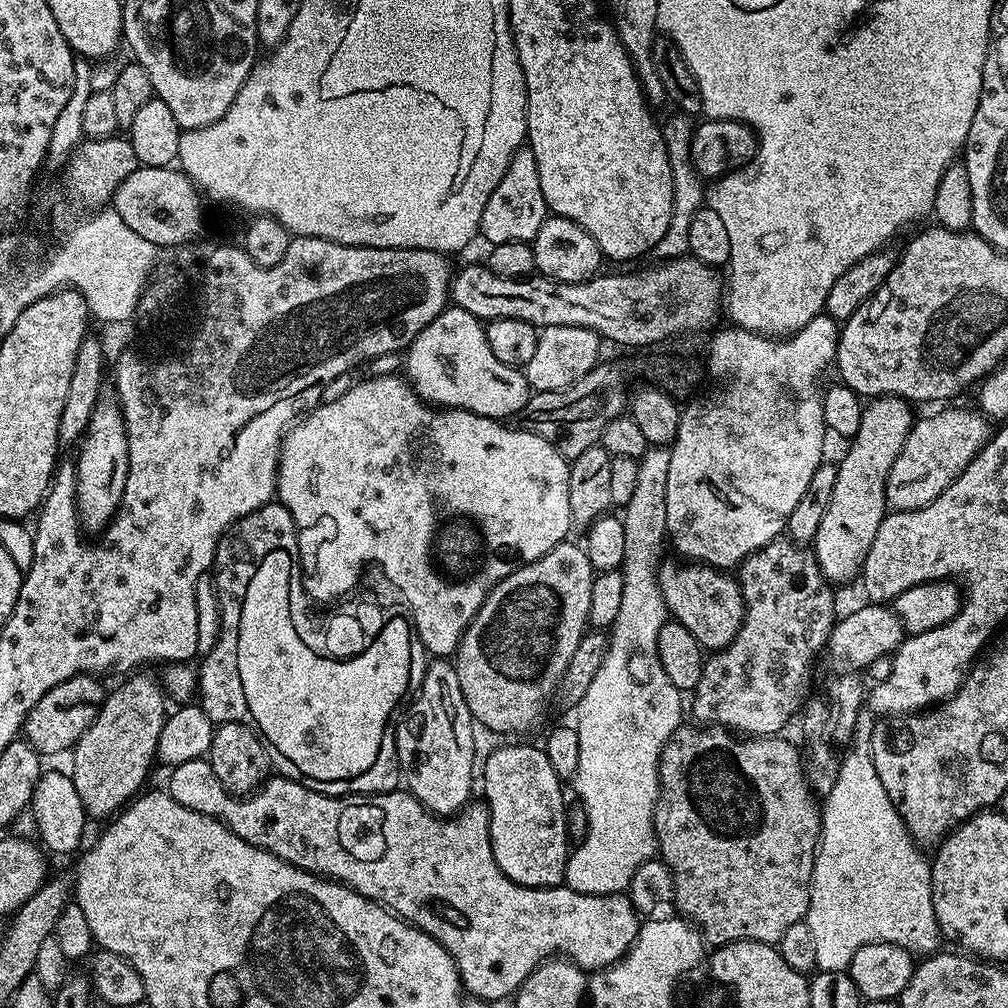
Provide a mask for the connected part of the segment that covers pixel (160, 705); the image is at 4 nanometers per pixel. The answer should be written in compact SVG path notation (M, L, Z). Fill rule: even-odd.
M140 674L129 675L132 676L129 680L122 681L113 692L111 689L105 695L104 705L100 707L99 714L86 730L86 734L78 738L75 748L70 752L70 757L72 756L70 775L74 782L74 790L78 790L78 798L82 798L82 806L92 818L115 817L145 787L144 779L147 778L152 764L154 765L159 735L166 719L166 709L164 710L166 693L157 677L155 680L152 676L136 675Z

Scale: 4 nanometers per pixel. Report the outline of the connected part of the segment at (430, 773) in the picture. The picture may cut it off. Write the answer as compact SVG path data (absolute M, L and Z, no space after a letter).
M436 658L431 661L426 670L426 674L422 678L422 686L415 689L414 696L416 701L412 704L412 717L408 720L408 729L404 729L404 726L397 727L396 730L396 750L401 761L412 760L416 756L416 768L404 768L402 772L402 780L406 785L407 791L411 792L416 800L423 808L427 808L428 811L435 814L435 816L441 818L451 817L453 814L460 811L465 804L469 803L473 799L472 796L472 775L477 775L478 772L478 756L476 760L476 732L477 729L474 727L474 721L470 710L466 706L466 698L462 698L462 686L458 686L458 674L456 673L455 663L448 658Z

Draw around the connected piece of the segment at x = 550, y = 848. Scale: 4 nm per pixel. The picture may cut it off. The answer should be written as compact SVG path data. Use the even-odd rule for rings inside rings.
M508 744L505 748L496 748L488 757L482 760L482 776L484 772L484 796L486 807L488 809L488 836L492 839L492 849L494 850L494 858L498 862L498 866L502 870L502 874L506 874L506 878L510 878L514 882L518 882L522 886L530 886L531 888L555 888L563 881L564 867L568 864L570 855L570 847L568 848L568 820L564 817L564 792L562 781L558 774L554 774L554 766L550 766L550 758L546 758L543 747L532 744Z

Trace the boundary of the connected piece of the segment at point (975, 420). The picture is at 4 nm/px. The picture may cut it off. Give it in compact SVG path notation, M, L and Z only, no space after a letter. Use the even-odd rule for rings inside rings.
M948 408L945 412L936 412L933 416L922 417L921 420L919 417L906 438L906 446L902 446L902 454L898 454L898 458L894 458L894 466L890 466L890 474L886 478L888 508L893 512L909 512L934 502L934 498L938 498L942 490L950 487L958 474L962 474L962 470L966 470L966 466L970 466L972 459L983 450L990 435L987 423L989 421L979 411L971 412L968 408Z

